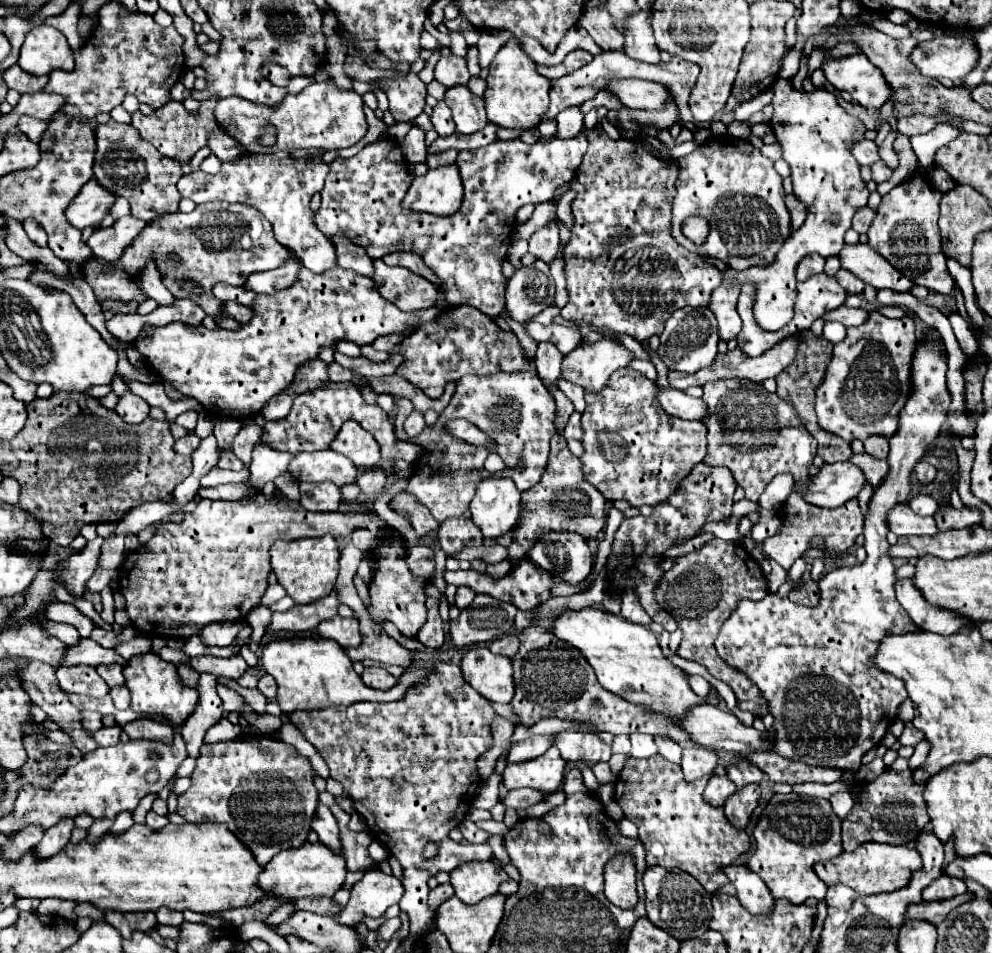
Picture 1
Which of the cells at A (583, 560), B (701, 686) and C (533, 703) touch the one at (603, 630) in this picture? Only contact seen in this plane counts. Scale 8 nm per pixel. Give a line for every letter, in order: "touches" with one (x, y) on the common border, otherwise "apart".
A: apart
B: touches (694, 690)
C: touches (594, 671)

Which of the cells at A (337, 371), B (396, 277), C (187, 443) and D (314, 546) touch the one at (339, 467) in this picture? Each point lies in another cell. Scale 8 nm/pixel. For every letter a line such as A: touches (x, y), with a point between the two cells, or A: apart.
A: apart
B: apart
C: apart
D: apart

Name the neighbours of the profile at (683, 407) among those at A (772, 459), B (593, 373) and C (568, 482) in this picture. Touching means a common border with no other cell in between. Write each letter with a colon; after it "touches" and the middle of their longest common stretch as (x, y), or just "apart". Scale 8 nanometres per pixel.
A: touches (707, 407)
B: apart
C: apart

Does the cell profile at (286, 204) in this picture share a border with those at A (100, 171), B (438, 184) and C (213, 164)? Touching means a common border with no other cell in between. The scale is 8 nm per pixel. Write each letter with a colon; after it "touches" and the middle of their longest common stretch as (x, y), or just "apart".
A: touches (177, 186)
B: apart
C: touches (212, 174)

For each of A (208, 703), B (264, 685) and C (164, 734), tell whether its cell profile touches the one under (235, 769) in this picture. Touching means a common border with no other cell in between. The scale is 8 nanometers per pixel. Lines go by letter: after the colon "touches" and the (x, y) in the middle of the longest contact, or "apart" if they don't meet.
A: touches (199, 751)
B: apart
C: apart

